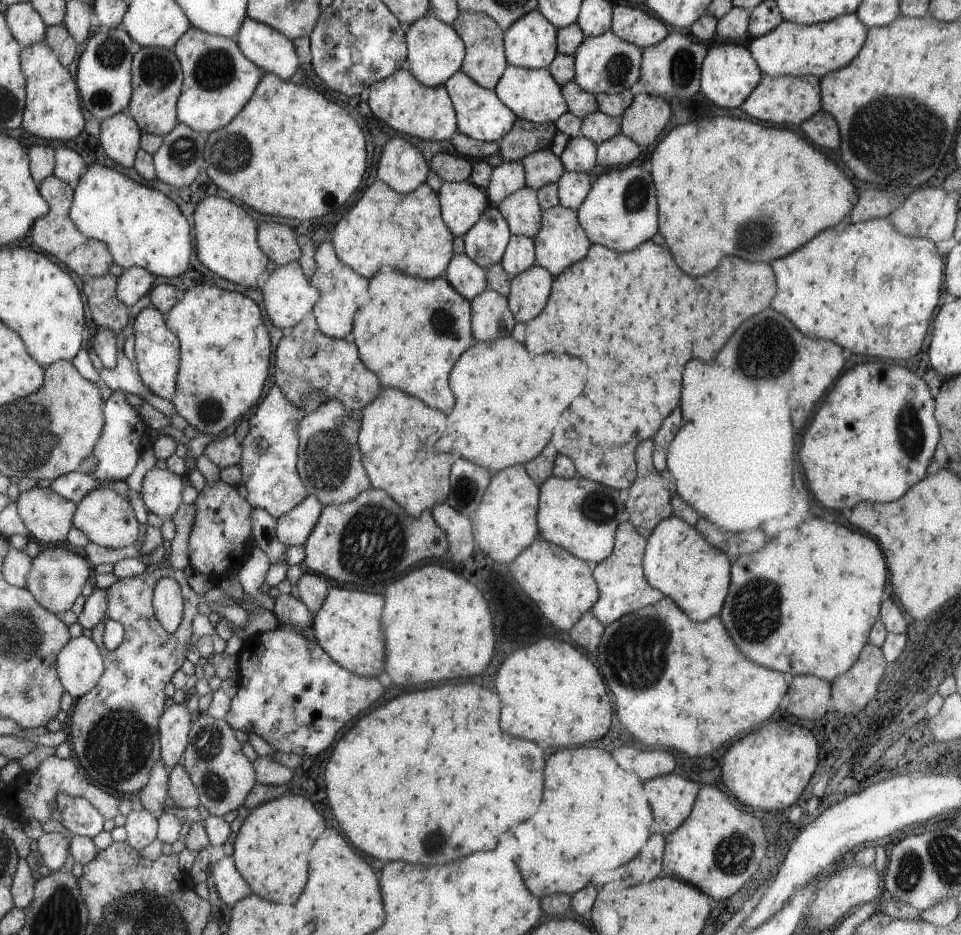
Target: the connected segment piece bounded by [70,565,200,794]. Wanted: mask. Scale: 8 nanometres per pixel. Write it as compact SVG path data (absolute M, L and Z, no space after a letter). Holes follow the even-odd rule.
M157 565L154 572L118 579L106 589L109 607L105 620L117 620L124 627L122 643L109 651L102 640L104 621L92 628L91 639L96 641L106 661L106 670L96 686L74 702L70 716L72 755L80 761L88 776L113 791L134 794L147 786L152 769L160 758L158 718L164 712L164 688L172 674L186 660L186 646L193 634L200 596L189 585L181 570ZM162 577L172 577L181 586L183 619L176 632L170 634L155 617L153 590Z

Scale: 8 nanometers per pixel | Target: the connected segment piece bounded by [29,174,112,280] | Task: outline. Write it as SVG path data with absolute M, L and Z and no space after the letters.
M52 174L40 183L40 192L50 205L50 211L33 224L29 232L30 240L42 252L56 256L58 262L62 262L66 268L70 268L84 280L110 274L108 268L112 264L112 253L107 244L88 238L80 232L78 225L71 219L70 210L74 200L74 187Z

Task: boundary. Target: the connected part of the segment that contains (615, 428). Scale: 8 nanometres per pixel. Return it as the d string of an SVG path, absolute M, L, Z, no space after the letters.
M654 242L648 244L640 244L640 248L636 248L634 252L628 254L616 254L600 243L592 245L590 252L584 260L576 262L572 268L568 268L568 272L561 272L556 276L556 292L552 293L552 300L548 300L548 308L544 308L542 314L554 314L560 320L558 330L562 332L564 338L564 346L568 346L568 350L562 350L568 356L576 356L580 360L588 360L588 368L592 368L592 376L588 376L588 396L584 396L584 400L576 400L576 404L572 404L572 408L568 408L568 412L564 414L564 424L560 424L560 438L564 438L562 442L566 442L566 456L574 460L576 470L580 477L584 477L597 483L607 485L610 488L616 488L617 491L626 491L635 482L638 476L638 464L634 456L636 446L646 440L652 438L662 420L678 406L680 402L680 380L682 380L682 372L684 372L684 364L692 358L700 358L700 360L714 360L718 350L728 342L728 338L734 334L734 330L748 318L752 318L754 314L762 312L764 308L770 307L770 302L778 292L777 278L770 268L770 264L750 264L744 262L736 256L726 256L720 262L720 268L716 268L716 272L710 272L708 276L702 278L692 278L688 274L684 274L676 262L672 260L672 254L668 252L668 248L662 248Z

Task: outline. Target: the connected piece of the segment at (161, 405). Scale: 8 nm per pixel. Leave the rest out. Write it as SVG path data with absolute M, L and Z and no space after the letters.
M118 349L117 363L114 368L104 367L99 372L101 383L107 384L112 391L119 390L128 392L128 394L136 394L145 402L156 407L160 412L163 412L170 417L178 415L176 407L171 400L163 399L155 395L141 381L139 370L135 363L132 363L122 349Z

